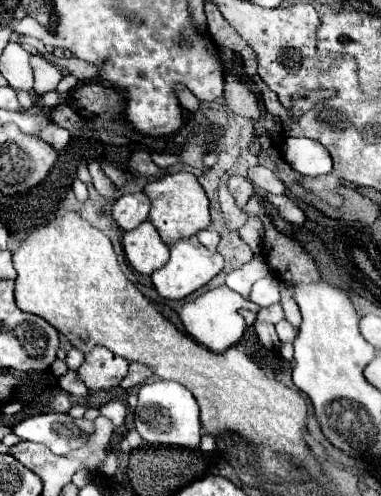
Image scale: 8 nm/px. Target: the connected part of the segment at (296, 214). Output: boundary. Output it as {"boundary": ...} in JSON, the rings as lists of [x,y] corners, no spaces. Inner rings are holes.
{"boundary":[[[268,193],[266,199],[278,209],[278,213],[280,213],[282,219],[286,219],[286,221],[290,221],[294,225],[302,225],[306,221],[302,209],[290,197],[286,197],[286,195],[270,195]]]}

